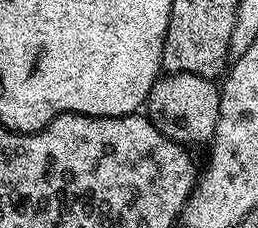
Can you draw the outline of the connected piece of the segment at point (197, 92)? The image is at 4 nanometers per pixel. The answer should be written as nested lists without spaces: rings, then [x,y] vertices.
[[[164,73],[156,78],[149,92],[145,114],[162,134],[175,142],[210,143],[219,119],[219,86],[210,77],[199,74]]]

